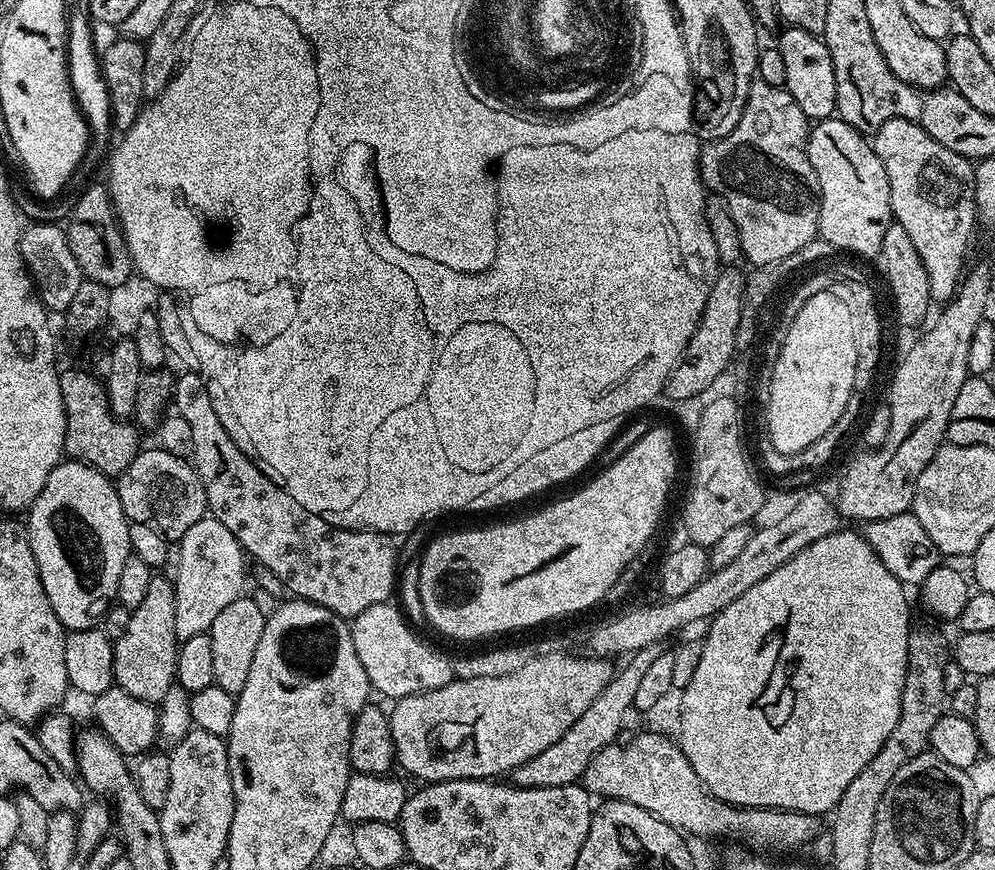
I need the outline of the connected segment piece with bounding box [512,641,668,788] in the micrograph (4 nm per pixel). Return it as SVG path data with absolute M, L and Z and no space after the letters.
M660 641L650 643L629 655L626 666L613 675L602 694L590 704L589 709L571 726L570 730L542 753L528 759L512 771L512 782L520 788L541 788L542 786L564 786L577 783L586 770L586 766L594 758L594 754L602 751L606 745L617 741L617 736L624 724L624 718L633 709L634 695L637 687L647 673L647 669L668 650L667 645Z

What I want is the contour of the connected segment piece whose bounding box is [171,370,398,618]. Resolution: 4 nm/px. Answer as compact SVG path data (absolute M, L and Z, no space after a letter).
M184 370L177 375L171 403L176 404L175 415L184 416L191 429L194 444L190 460L204 487L208 499L207 511L215 520L222 522L222 526L226 526L234 538L238 538L245 553L259 567L274 570L293 597L326 606L326 610L345 618L354 618L362 614L362 610L370 610L370 606L386 604L393 599L398 588L398 564L396 566L396 548L392 545L394 540L391 535L328 524L322 517L315 516L294 502L294 498L290 498L284 488L260 472L256 463L237 446L230 434L226 434L226 426L222 426L214 410L207 383L199 371Z

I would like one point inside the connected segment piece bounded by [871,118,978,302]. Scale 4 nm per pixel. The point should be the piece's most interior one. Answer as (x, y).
(932, 190)

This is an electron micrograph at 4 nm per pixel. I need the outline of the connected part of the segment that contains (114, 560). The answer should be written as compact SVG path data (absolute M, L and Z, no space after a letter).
M65 459L54 470L50 470L50 478L46 478L42 494L38 494L31 508L27 509L26 527L30 550L33 551L46 597L50 600L54 614L68 632L97 627L104 619L106 610L116 600L118 578L132 550L129 523L116 493L115 483L81 460Z

